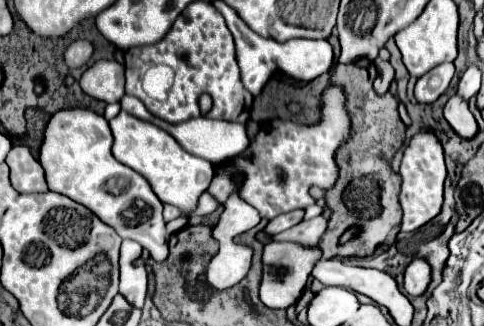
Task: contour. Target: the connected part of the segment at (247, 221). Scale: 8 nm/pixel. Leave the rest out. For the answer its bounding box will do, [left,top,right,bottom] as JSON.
[212,193,260,241]

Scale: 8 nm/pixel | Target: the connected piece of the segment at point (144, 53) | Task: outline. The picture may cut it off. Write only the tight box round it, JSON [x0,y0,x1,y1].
[124,3,254,123]

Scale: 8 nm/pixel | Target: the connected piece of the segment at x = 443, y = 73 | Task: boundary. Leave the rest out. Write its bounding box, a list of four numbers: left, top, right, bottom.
[414,63,454,103]

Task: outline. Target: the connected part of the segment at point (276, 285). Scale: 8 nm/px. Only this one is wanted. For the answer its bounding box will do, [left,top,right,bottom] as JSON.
[260,241,322,309]

